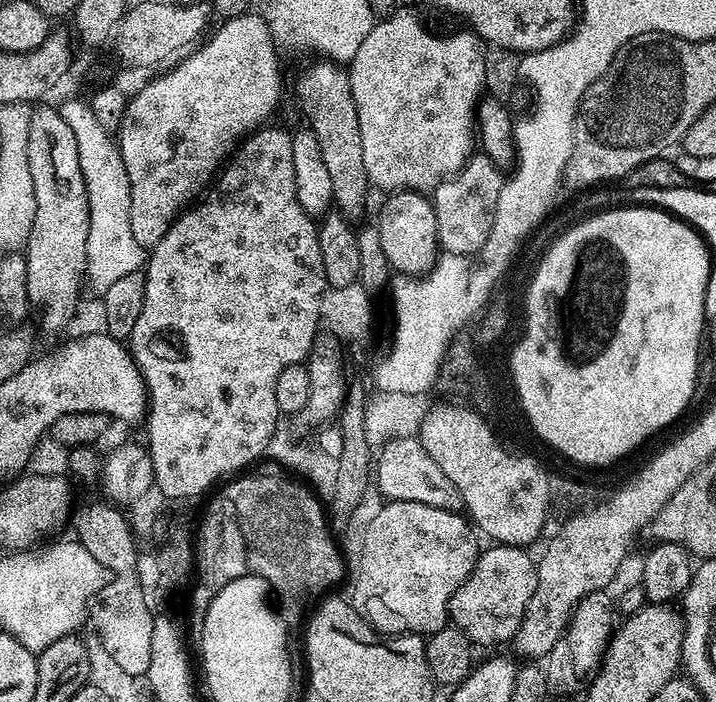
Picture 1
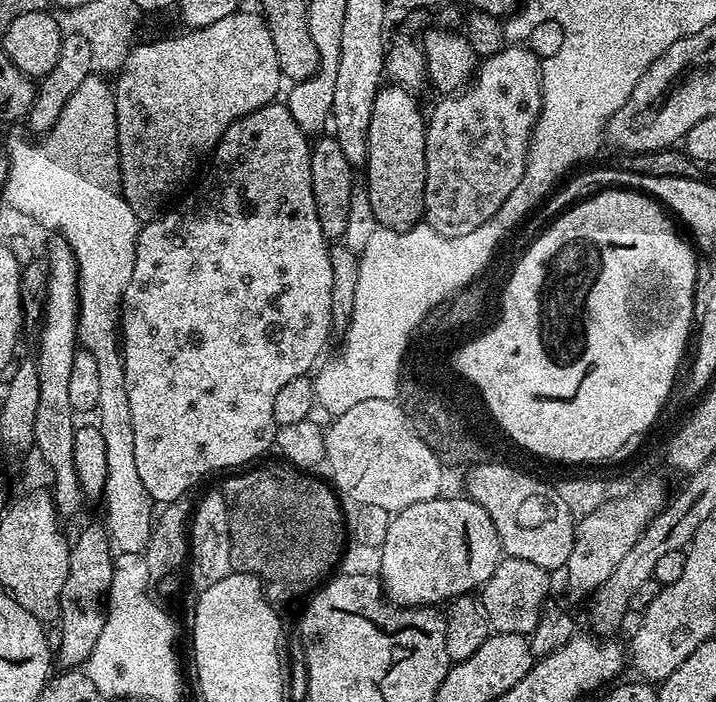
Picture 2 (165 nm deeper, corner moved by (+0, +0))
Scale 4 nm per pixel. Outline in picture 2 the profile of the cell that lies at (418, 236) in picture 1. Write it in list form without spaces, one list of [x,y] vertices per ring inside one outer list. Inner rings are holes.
[[[392,84],[381,87],[374,98],[373,116],[369,126],[369,150],[366,174],[368,184],[366,191],[370,204],[373,206],[374,218],[381,228],[393,228],[398,232],[405,232],[421,223],[424,215],[424,187],[426,186],[426,116],[420,113],[420,104],[404,88]]]

